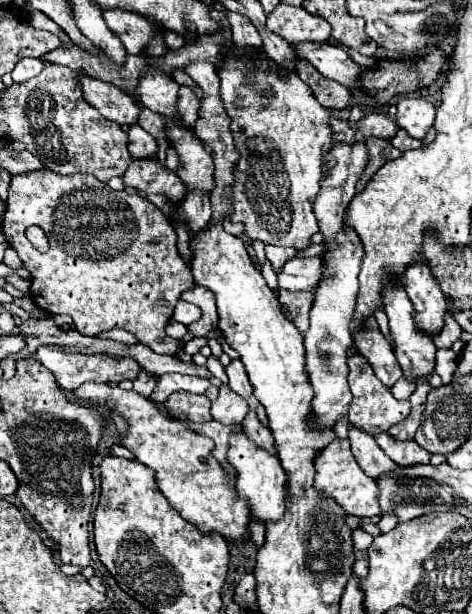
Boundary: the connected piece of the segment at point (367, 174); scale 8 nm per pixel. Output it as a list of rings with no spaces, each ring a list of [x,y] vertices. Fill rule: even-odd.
[[[368,138],[366,140],[366,146],[368,146],[368,154],[370,154],[370,162],[368,162],[368,168],[364,170],[364,176],[360,178],[360,184],[358,184],[358,192],[362,192],[366,188],[366,184],[372,180],[372,176],[390,160],[398,158],[400,156],[400,150],[392,146],[390,140],[384,140],[384,138]]]

